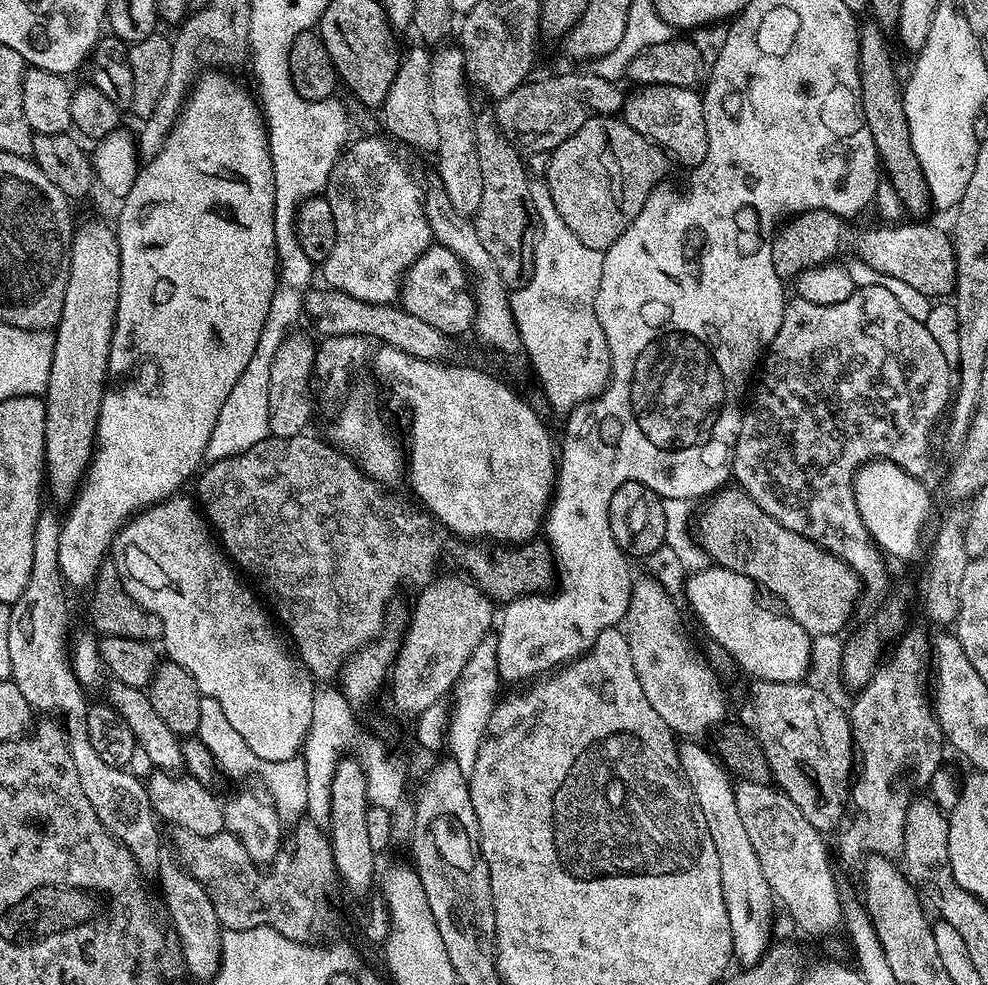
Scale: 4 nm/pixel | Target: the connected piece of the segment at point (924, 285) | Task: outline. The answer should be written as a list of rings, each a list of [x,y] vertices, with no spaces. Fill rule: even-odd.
[[[896,222],[891,226],[884,226],[888,228],[872,228],[869,232],[864,232],[860,236],[860,241],[856,244],[856,256],[858,260],[864,263],[866,266],[872,267],[874,270],[880,272],[884,276],[890,278],[896,278],[900,282],[906,282],[907,286],[913,287],[918,290],[919,293],[929,296],[931,298],[948,298],[953,295],[955,290],[956,270],[955,270],[955,254],[954,241],[947,231],[944,232],[940,228],[935,228],[932,224],[904,224],[905,222]]]

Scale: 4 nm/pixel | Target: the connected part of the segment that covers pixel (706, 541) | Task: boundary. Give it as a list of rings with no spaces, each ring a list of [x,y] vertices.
[[[739,486],[721,488],[705,504],[708,505],[700,516],[698,543],[713,565],[742,574],[752,579],[764,592],[766,590],[770,595],[777,596],[784,603],[783,611],[813,638],[832,636],[847,622],[848,615],[856,604],[856,595],[862,592],[862,585],[856,573],[839,555],[821,548],[813,540],[807,540],[780,525]]]

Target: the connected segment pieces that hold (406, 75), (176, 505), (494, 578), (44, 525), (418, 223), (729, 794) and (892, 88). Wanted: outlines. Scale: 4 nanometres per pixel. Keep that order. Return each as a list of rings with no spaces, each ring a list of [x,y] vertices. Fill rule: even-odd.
[[[422,46],[404,54],[391,88],[382,107],[384,124],[395,141],[434,154],[438,148],[439,133],[435,124],[434,110],[431,109],[429,68],[431,53]]]
[[[177,494],[168,500],[162,501],[160,504],[153,504],[152,507],[144,509],[143,512],[136,513],[119,532],[116,533],[114,548],[116,557],[114,563],[116,569],[124,581],[124,588],[130,594],[130,598],[134,598],[140,604],[145,612],[156,617],[164,624],[162,633],[162,645],[168,651],[167,659],[171,663],[182,666],[194,678],[196,685],[200,687],[201,697],[207,697],[210,700],[217,700],[221,703],[222,711],[226,714],[226,720],[234,726],[235,730],[245,739],[245,744],[260,758],[266,762],[284,762],[286,759],[294,759],[301,755],[304,747],[304,739],[307,731],[310,729],[310,718],[314,707],[314,677],[299,659],[290,651],[289,645],[280,641],[281,633],[268,625],[269,613],[260,609],[258,601],[252,597],[252,592],[248,588],[244,588],[244,584],[239,580],[237,569],[230,563],[229,557],[223,551],[218,550],[214,543],[213,537],[210,535],[209,525],[206,523],[197,501],[191,495]]]
[[[532,542],[525,543],[523,546],[504,546],[501,552],[496,552],[491,556],[484,548],[468,548],[464,552],[463,571],[474,581],[477,588],[493,602],[507,602],[516,600],[519,596],[531,596],[539,593],[548,583],[554,580],[554,561],[550,555],[549,549],[543,543],[536,544]]]
[[[41,507],[38,514],[38,522],[34,522],[34,563],[30,565],[30,582],[26,582],[26,590],[18,598],[18,602],[10,608],[10,670],[11,680],[22,690],[26,702],[32,705],[37,713],[58,712],[64,719],[64,728],[68,731],[66,743],[70,754],[74,758],[74,766],[78,766],[78,778],[82,782],[82,790],[86,798],[90,798],[90,806],[94,806],[94,814],[106,826],[106,830],[118,843],[124,845],[126,850],[136,860],[140,871],[145,874],[159,873],[162,857],[160,857],[160,834],[156,830],[158,817],[152,811],[152,803],[148,797],[148,785],[143,779],[139,780],[132,770],[116,767],[103,760],[101,749],[92,745],[93,733],[86,721],[89,701],[84,701],[85,689],[78,682],[76,675],[72,673],[70,652],[64,648],[64,634],[68,628],[68,612],[64,609],[65,581],[60,574],[58,566],[58,538],[62,523],[61,513],[56,513],[55,507]]]
[[[380,136],[353,139],[336,159],[326,185],[330,214],[334,214],[336,245],[330,250],[330,258],[323,262],[324,280],[333,288],[333,293],[359,300],[361,304],[395,305],[408,267],[434,243],[430,222],[424,212],[425,189],[420,189],[415,174],[396,153],[397,145],[391,139],[385,139]]]
[[[684,740],[679,743],[680,770],[691,787],[692,796],[699,806],[718,853],[723,901],[726,902],[727,917],[730,918],[733,959],[738,964],[740,962],[741,967],[754,967],[768,953],[772,944],[770,928],[776,899],[762,872],[758,854],[755,853],[750,837],[747,836],[746,826],[738,814],[733,777],[712,752],[711,755],[699,744],[696,740]]]
[[[869,20],[859,27],[859,84],[860,101],[867,129],[874,140],[877,159],[886,170],[887,181],[898,194],[901,207],[905,211],[922,212],[927,210],[930,201],[925,176],[918,166],[914,150],[910,146],[909,127],[906,124],[902,88],[892,64],[888,46],[884,40],[885,33],[875,21]]]

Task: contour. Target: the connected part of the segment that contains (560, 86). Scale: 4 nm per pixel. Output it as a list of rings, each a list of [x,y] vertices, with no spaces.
[[[566,72],[542,80],[530,80],[519,85],[510,94],[501,97],[497,101],[497,108],[494,108],[496,123],[501,132],[507,137],[517,151],[527,154],[534,152],[536,154],[550,154],[554,149],[562,144],[575,130],[588,122],[590,118],[596,116],[617,115],[624,106],[626,99],[620,86],[615,81],[604,79],[595,72],[584,74],[582,72]]]

